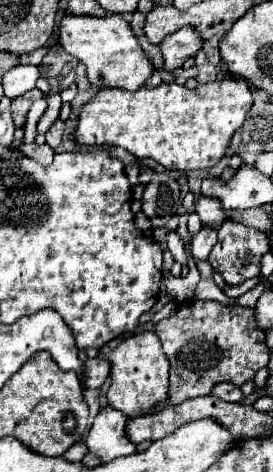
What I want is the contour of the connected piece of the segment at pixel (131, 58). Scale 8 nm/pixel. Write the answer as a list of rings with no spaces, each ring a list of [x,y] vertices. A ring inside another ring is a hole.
[[[64,16],[62,30],[60,30],[60,44],[72,56],[76,56],[88,68],[90,84],[96,88],[124,88],[124,90],[138,90],[144,82],[152,76],[154,66],[150,58],[144,54],[140,42],[136,40],[130,24],[120,16]]]

